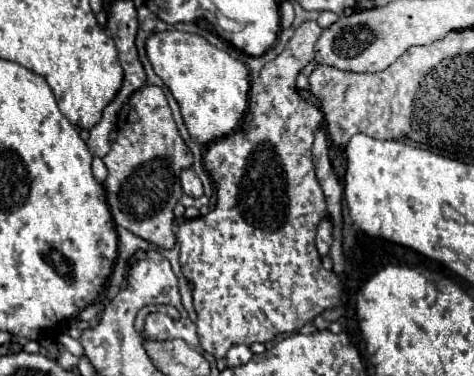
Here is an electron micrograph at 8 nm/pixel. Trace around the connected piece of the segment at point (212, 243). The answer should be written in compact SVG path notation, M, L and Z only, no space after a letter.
M316 21L302 23L290 37L286 49L262 67L250 87L250 127L240 133L230 133L206 147L204 169L210 173L218 193L214 211L178 225L180 267L192 285L200 345L216 359L224 357L232 345L266 343L280 333L294 333L342 301L344 285L336 273L322 267L314 245L316 227L328 215L312 163L312 141L324 115L296 91L296 77L304 65L314 59L314 43L320 33L322 29Z

